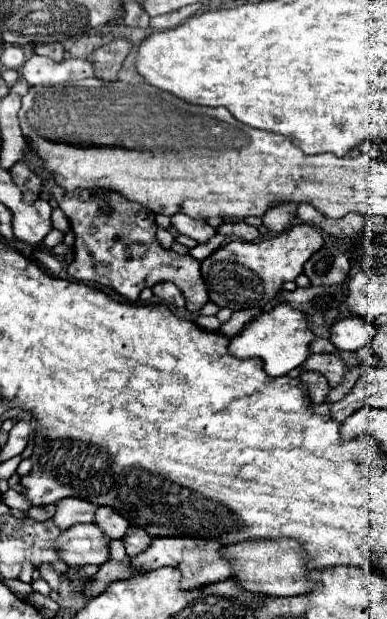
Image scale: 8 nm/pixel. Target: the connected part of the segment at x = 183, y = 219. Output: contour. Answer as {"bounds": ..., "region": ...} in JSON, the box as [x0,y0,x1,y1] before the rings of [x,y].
{"bounds":[172,215,216,243],"region":[[[174,215],[172,225],[182,235],[188,235],[188,237],[196,239],[198,243],[208,243],[208,239],[214,237],[214,233],[216,233],[216,229],[210,227],[204,219],[190,219],[188,215]]]}

